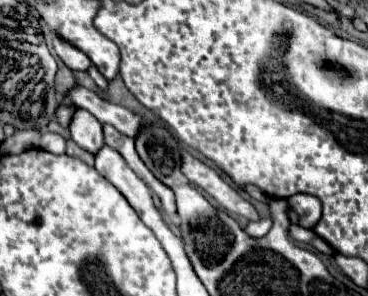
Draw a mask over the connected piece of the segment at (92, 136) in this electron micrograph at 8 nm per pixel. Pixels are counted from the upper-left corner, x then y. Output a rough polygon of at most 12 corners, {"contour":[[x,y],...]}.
{"contour":[[75,111],[71,139],[91,155],[105,145],[101,123]]}

